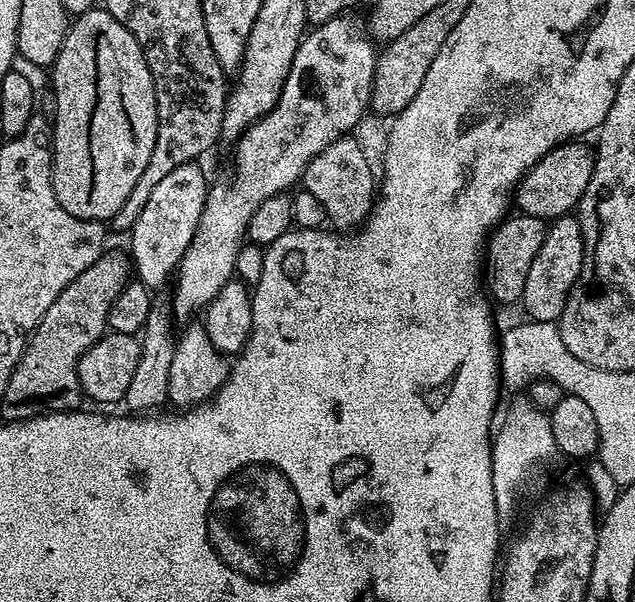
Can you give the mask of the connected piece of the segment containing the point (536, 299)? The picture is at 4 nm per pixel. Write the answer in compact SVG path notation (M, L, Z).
M569 214L551 221L546 238L542 242L542 250L538 250L538 258L534 258L530 274L526 274L522 305L524 304L525 310L528 311L527 319L538 322L559 321L562 310L585 267L584 235L579 219Z

